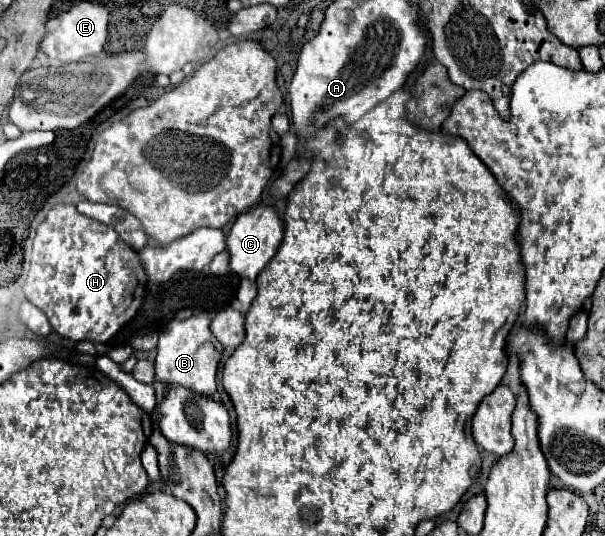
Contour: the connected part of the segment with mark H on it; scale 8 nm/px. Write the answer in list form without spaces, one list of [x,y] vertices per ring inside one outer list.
[[[72,204],[54,206],[38,226],[28,280],[24,284],[26,298],[38,306],[54,332],[72,342],[108,342],[140,308],[146,288],[146,274],[136,250],[132,250],[112,226],[82,216]]]

